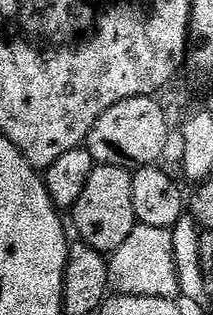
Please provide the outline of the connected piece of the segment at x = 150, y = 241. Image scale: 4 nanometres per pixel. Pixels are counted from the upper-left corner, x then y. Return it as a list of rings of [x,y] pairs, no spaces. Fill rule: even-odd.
[[[136,224],[130,235],[111,254],[108,262],[109,286],[126,297],[180,297],[180,283],[169,230]]]

